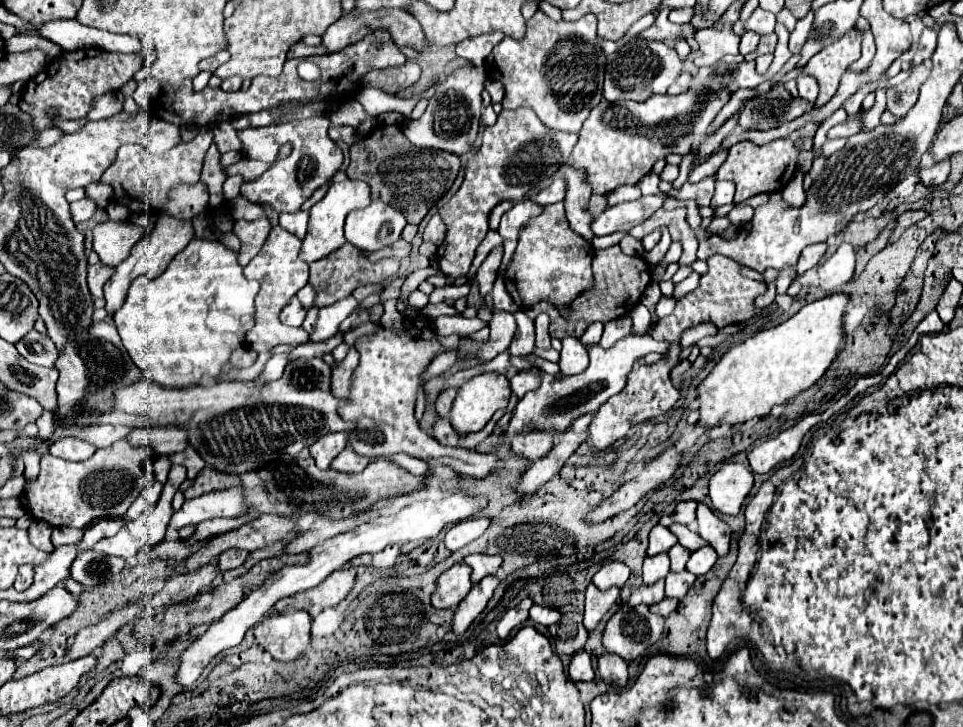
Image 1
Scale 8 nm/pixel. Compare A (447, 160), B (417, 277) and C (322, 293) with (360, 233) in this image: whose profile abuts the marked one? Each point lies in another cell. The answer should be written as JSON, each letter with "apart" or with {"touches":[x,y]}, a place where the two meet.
{"A":{"touches":[393,206]},"B":"apart","C":{"touches":[356,246]}}

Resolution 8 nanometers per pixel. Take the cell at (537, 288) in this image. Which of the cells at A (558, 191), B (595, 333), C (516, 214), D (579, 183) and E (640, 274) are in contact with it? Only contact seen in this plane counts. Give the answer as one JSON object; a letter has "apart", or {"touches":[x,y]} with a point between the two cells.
{"A":{"touches":[553,202]},"B":"apart","C":{"touches":[518,239]},"D":{"touches":[570,226]},"E":{"touches":[575,298]}}

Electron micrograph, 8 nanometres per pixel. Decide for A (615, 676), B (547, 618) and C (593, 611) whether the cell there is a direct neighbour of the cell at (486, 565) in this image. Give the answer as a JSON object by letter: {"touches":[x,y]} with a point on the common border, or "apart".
{"A":"apart","B":"apart","C":"apart"}

